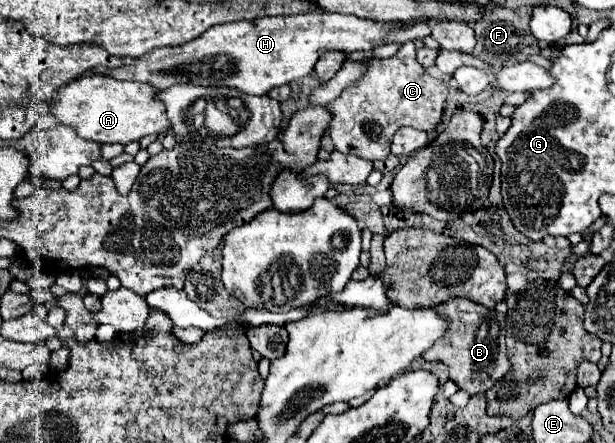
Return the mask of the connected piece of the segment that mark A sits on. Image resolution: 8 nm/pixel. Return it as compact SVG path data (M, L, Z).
M85 74L73 84L67 84L57 94L57 104L53 114L65 126L77 130L81 138L113 144L127 144L131 140L141 140L147 134L161 134L169 130L169 120L165 120L165 106L157 98L157 88L141 82L121 82L105 74Z

